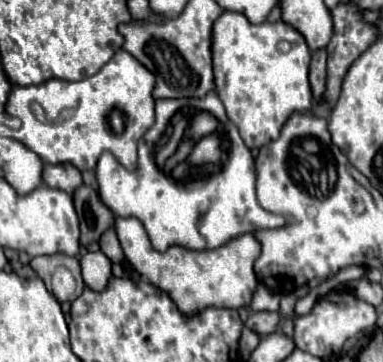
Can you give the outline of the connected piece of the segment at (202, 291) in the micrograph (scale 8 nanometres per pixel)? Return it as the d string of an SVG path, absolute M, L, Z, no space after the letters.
M116 217L116 233L130 265L140 275L148 277L152 285L164 289L172 297L172 301L176 301L180 313L184 313L186 317L194 317L196 313L202 313L206 307L218 307L218 309L248 307L254 291L258 289L258 279L252 265L256 257L260 257L260 241L256 241L254 235L246 233L218 249L190 251L184 247L170 247L168 251L158 253L152 249L146 229L134 217L130 219Z

